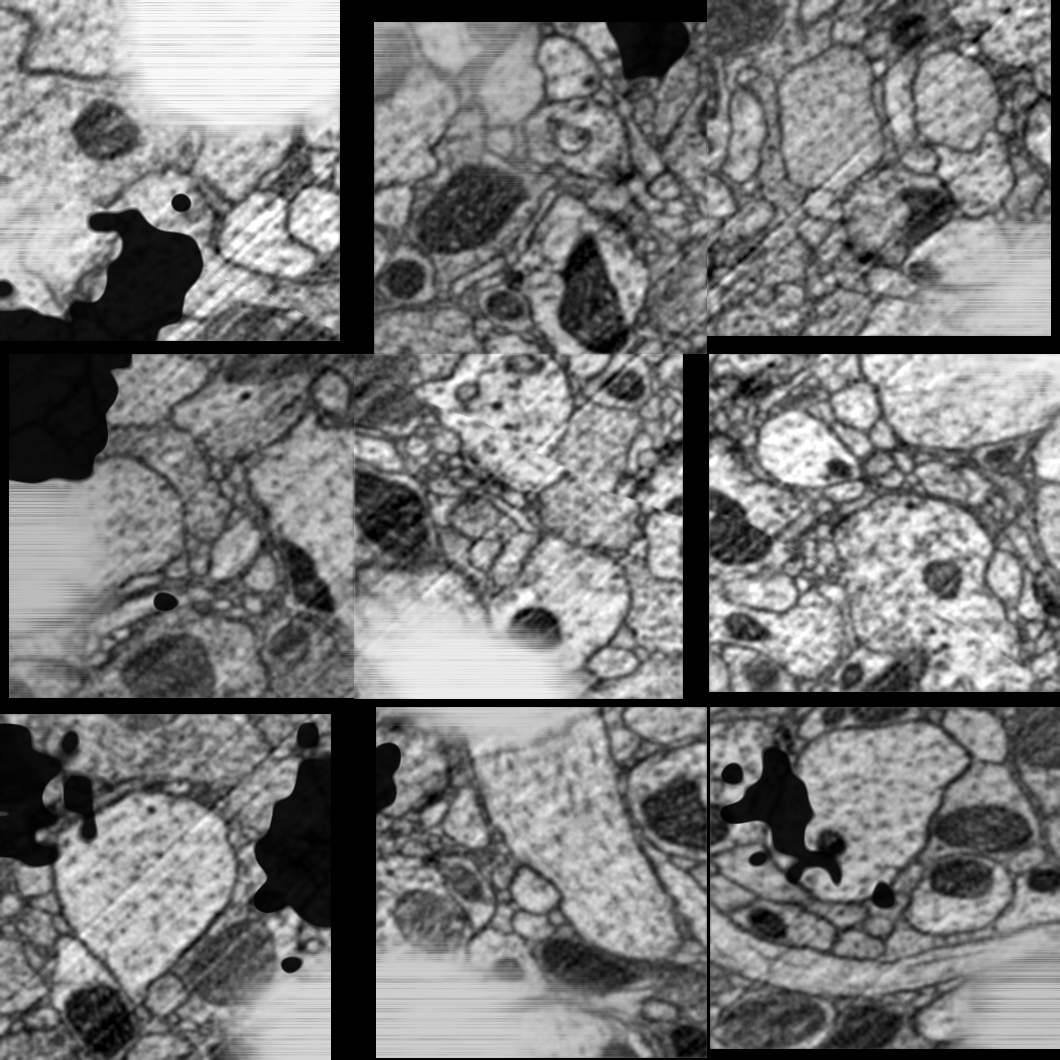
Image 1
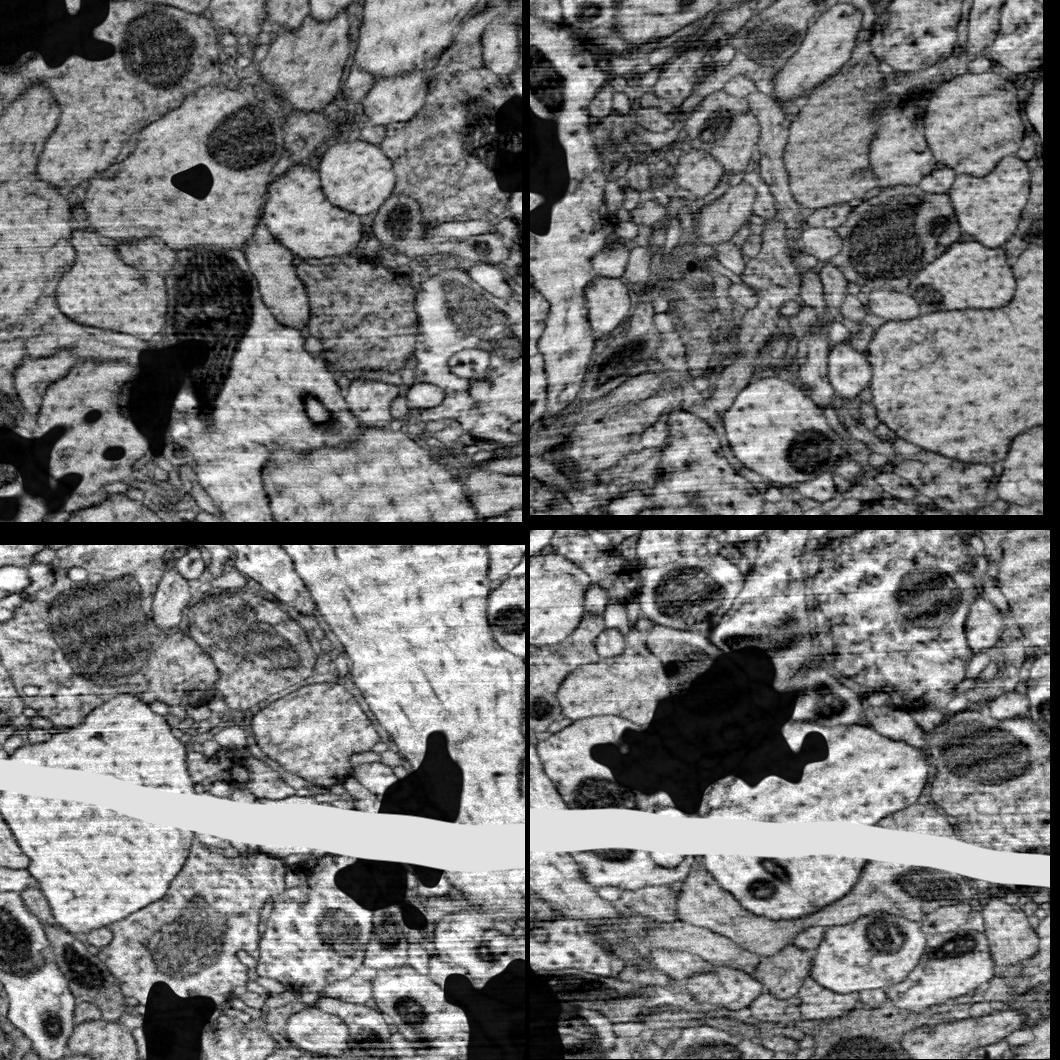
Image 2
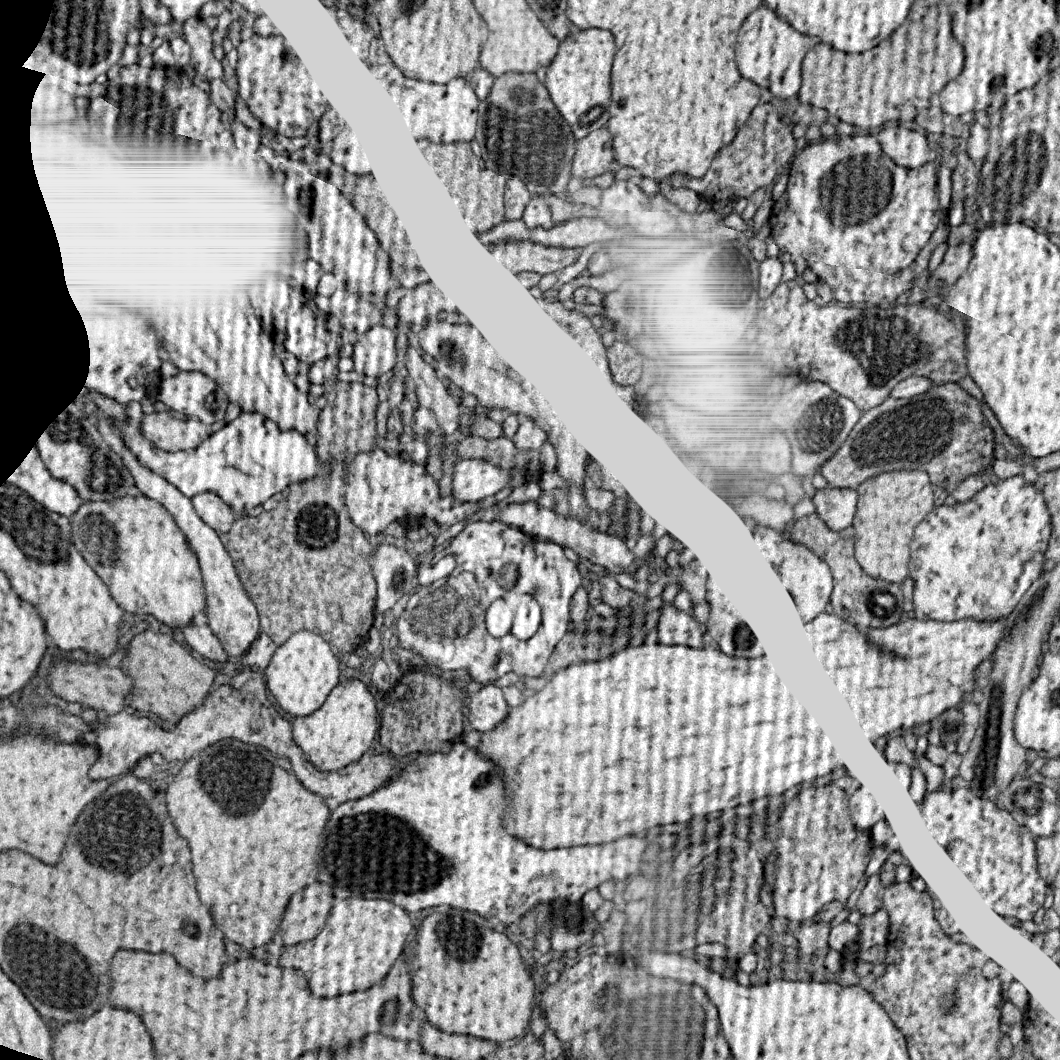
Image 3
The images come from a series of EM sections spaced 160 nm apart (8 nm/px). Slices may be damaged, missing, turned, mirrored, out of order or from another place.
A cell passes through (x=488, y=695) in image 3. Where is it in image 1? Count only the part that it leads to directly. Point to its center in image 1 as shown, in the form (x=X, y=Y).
(x=381, y=454)

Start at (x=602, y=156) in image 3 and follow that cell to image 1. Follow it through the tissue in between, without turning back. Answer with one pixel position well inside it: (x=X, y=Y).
(x=886, y=281)

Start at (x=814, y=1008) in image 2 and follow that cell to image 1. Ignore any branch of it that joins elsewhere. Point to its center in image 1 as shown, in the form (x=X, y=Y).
(x=905, y=941)

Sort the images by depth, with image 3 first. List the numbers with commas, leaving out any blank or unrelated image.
3, 2, 1

